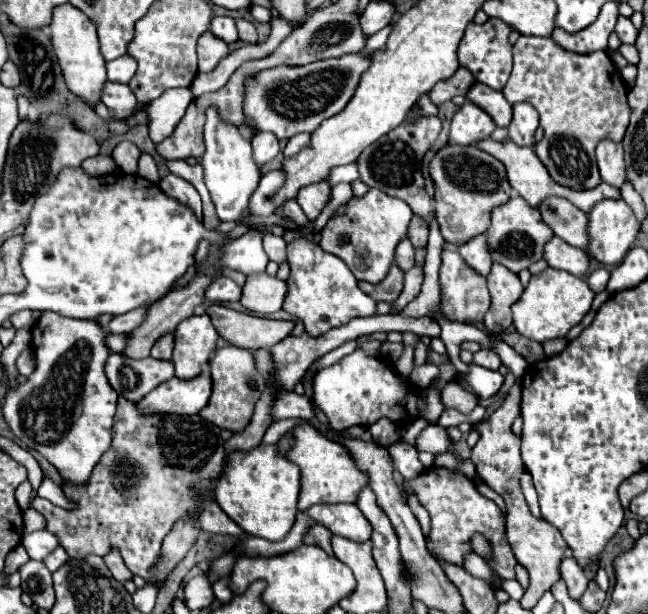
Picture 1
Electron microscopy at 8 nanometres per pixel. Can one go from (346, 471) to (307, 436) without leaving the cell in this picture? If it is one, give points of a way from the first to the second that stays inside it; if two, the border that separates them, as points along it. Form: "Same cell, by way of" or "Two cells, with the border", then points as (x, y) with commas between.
Same cell, by way of (321, 462)

